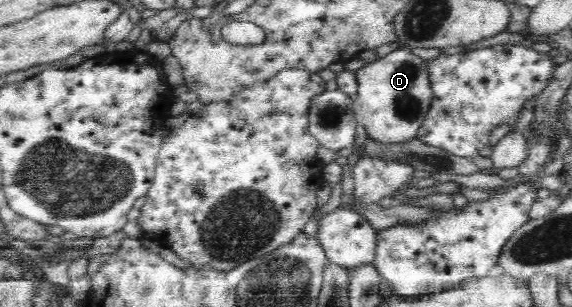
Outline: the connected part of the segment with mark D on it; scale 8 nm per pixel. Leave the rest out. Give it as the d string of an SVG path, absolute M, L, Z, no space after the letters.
M402 47L356 71L358 81L355 113L361 116L369 140L377 143L407 143L417 137L433 93L426 74L426 61Z

